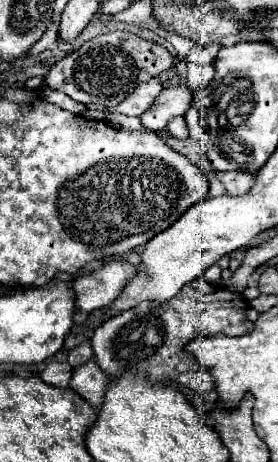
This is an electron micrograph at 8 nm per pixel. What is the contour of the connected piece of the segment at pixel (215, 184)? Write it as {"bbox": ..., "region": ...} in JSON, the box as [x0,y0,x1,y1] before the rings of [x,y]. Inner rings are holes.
{"bbox":[206,171,224,197],"region":[[[208,171],[206,177],[208,177],[208,181],[210,181],[210,191],[208,191],[208,195],[210,195],[210,197],[224,195],[224,185],[222,185],[220,179],[216,177],[216,173],[214,173],[214,171]]]}

